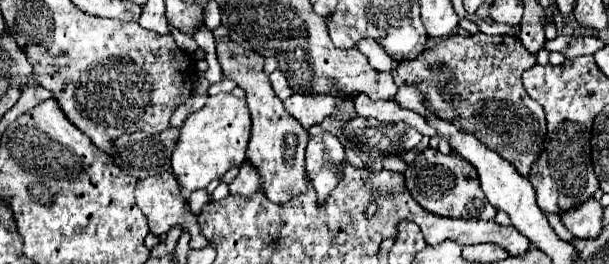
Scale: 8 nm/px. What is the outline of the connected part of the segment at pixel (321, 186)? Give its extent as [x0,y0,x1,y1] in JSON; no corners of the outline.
[306,126,344,198]

